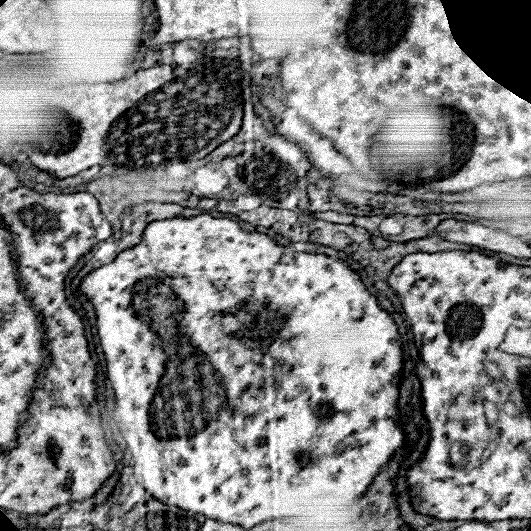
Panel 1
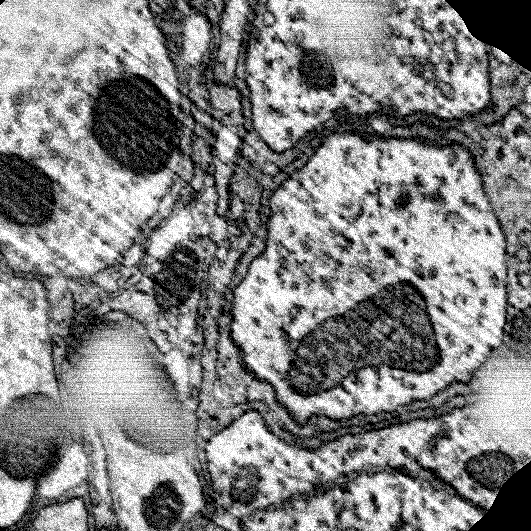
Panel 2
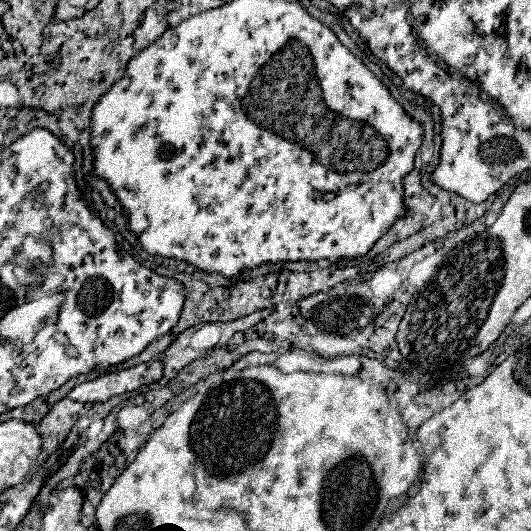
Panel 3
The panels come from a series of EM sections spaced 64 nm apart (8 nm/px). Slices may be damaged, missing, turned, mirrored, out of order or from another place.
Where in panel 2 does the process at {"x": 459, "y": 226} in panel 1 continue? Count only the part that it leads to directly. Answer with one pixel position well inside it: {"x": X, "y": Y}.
{"x": 234, "y": 13}

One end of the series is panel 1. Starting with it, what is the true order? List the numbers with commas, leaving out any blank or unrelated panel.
1, 3, 2

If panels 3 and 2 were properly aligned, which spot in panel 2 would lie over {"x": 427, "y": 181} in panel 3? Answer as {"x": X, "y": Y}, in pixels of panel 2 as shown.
{"x": 251, "y": 411}

